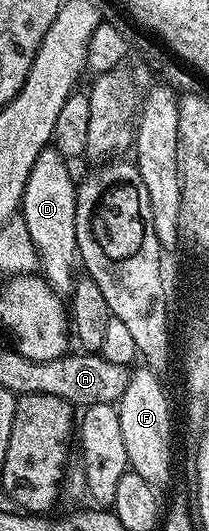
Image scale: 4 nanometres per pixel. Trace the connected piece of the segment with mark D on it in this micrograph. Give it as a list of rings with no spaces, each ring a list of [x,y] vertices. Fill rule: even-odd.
[[[44,147],[37,155],[29,171],[23,188],[21,216],[27,228],[30,248],[35,248],[39,256],[41,276],[53,292],[67,295],[77,281],[77,233],[75,231],[75,190],[76,178],[71,178],[68,158],[63,157],[53,147]]]

